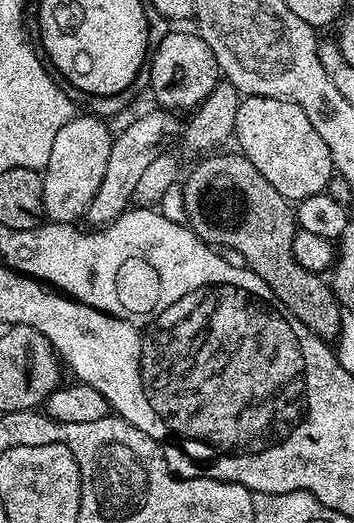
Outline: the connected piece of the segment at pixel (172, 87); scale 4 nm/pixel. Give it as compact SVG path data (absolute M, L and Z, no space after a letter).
M170 31L162 40L157 40L148 59L148 75L150 71L150 87L154 90L155 104L166 109L178 107L197 108L212 93L212 89L220 81L218 62L201 35L190 31Z

